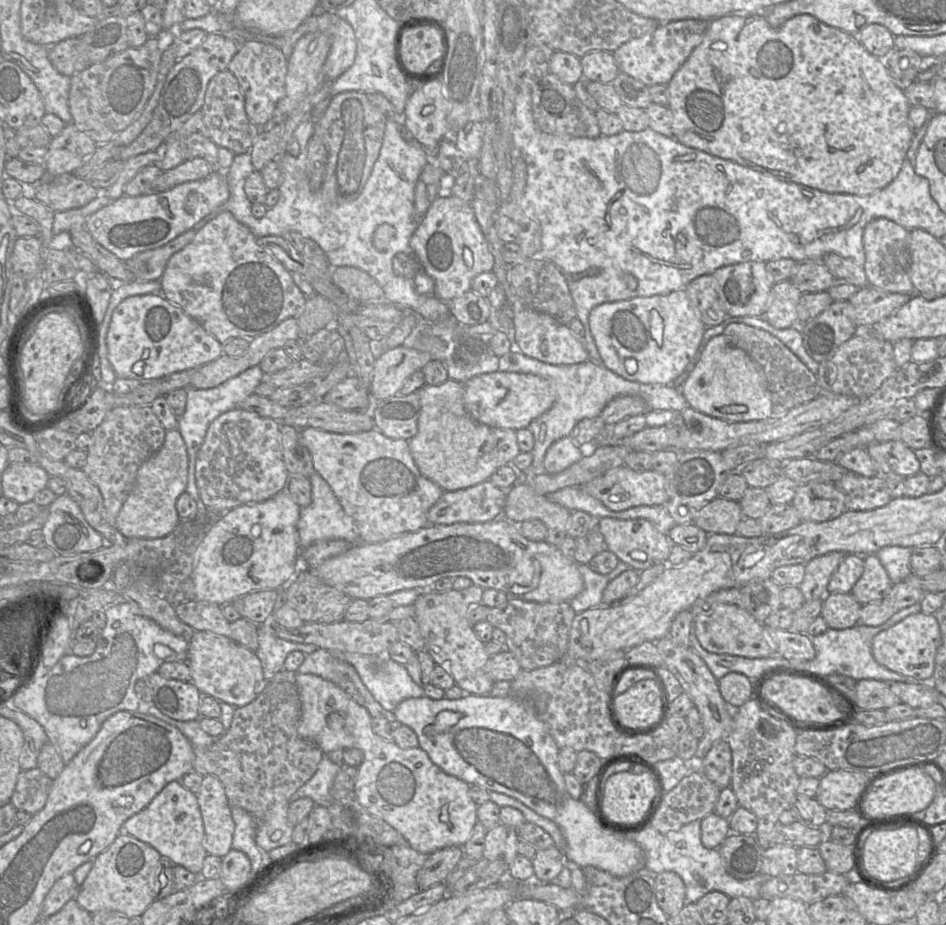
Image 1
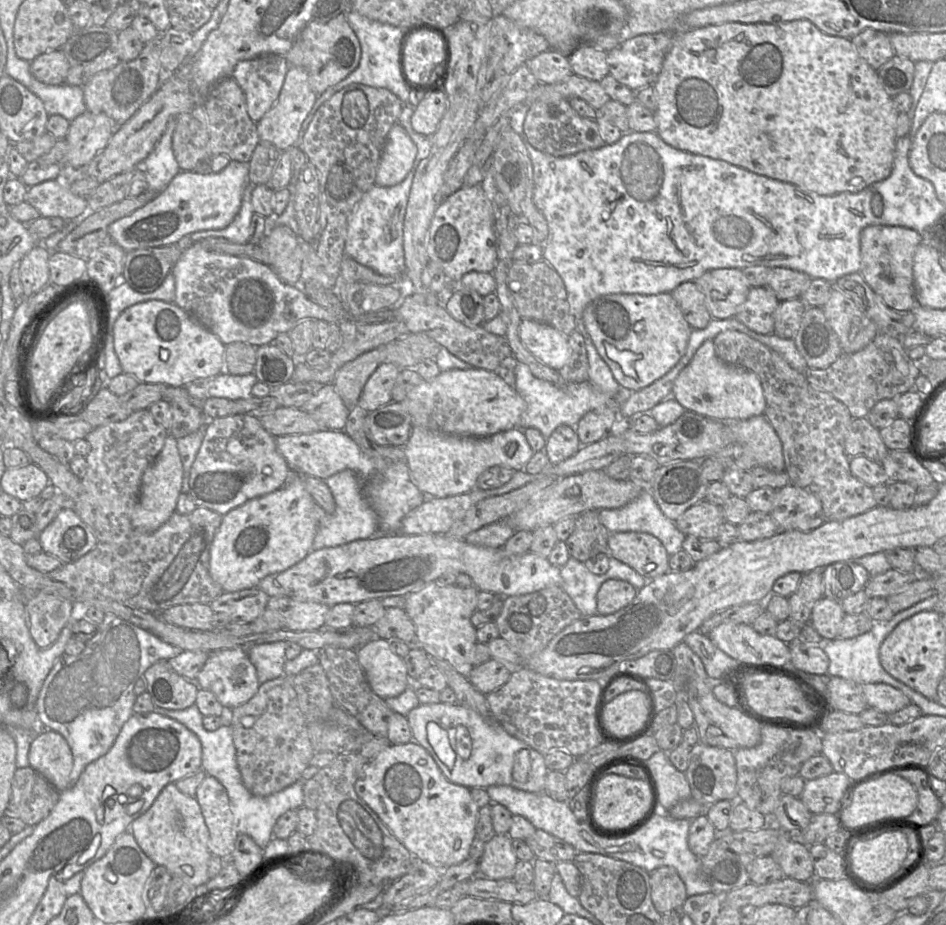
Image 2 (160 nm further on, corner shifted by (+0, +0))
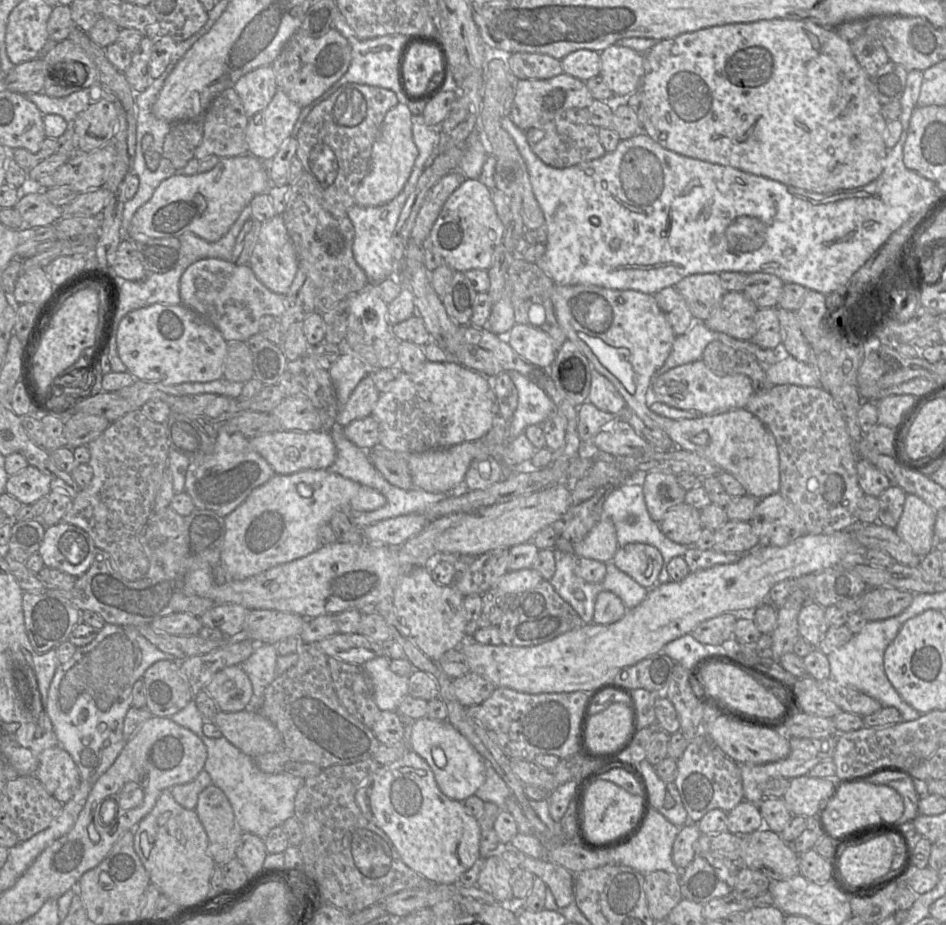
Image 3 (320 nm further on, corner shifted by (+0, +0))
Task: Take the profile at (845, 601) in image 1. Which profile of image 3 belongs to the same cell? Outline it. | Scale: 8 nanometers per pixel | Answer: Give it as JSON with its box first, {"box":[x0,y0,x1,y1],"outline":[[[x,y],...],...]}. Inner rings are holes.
{"box":[798,601,828,647],"outline":[[[816,601],[804,604],[798,614],[799,636],[803,637],[812,647],[817,647],[828,629],[825,608]]]}

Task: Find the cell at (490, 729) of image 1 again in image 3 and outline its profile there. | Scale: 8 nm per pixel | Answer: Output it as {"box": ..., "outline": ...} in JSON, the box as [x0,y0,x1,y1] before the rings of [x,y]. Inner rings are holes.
{"box":[406,717,486,802],"outline":[[[428,717],[415,720],[406,730],[406,741],[409,748],[430,766],[439,789],[449,799],[463,802],[475,795],[485,782],[486,760],[448,721],[432,720]]]}

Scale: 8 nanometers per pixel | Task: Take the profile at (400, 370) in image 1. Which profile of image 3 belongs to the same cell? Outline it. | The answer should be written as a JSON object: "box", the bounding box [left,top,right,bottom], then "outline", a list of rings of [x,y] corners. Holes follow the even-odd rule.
{"box":[336,375,380,427],"outline":[[[367,375],[356,386],[346,405],[338,411],[336,424],[345,427],[350,423],[370,416],[377,404],[380,392],[373,379]]]}

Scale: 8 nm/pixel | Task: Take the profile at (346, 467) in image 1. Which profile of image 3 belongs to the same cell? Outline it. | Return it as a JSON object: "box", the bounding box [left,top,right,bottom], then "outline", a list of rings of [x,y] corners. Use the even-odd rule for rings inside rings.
{"box":[250,430,336,474],"outline":[[[324,430],[277,431],[250,439],[252,448],[273,468],[275,474],[293,474],[303,470],[328,469],[336,459],[336,446],[330,432]]]}

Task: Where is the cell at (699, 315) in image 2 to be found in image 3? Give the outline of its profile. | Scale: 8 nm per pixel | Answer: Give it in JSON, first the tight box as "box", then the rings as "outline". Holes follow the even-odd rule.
{"box":[653,287,696,336],"outline":[[[675,287],[664,288],[653,296],[676,336],[684,334],[696,322],[685,299]]]}

